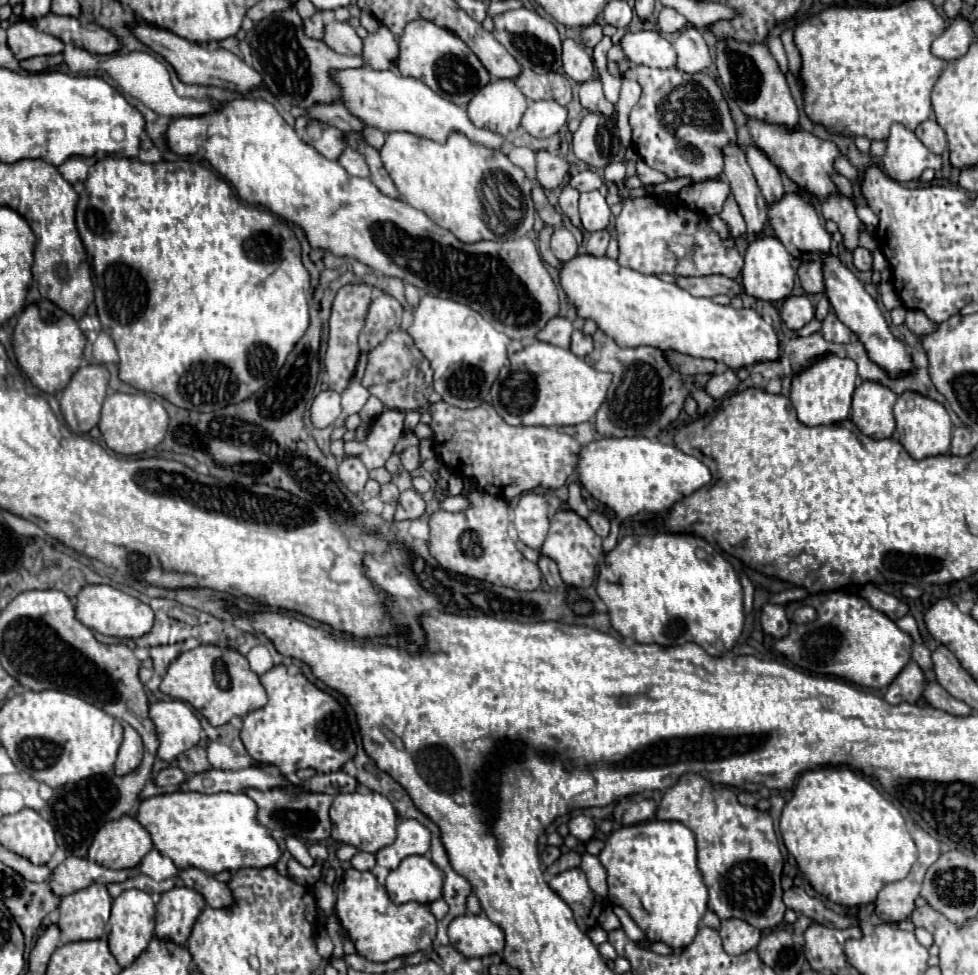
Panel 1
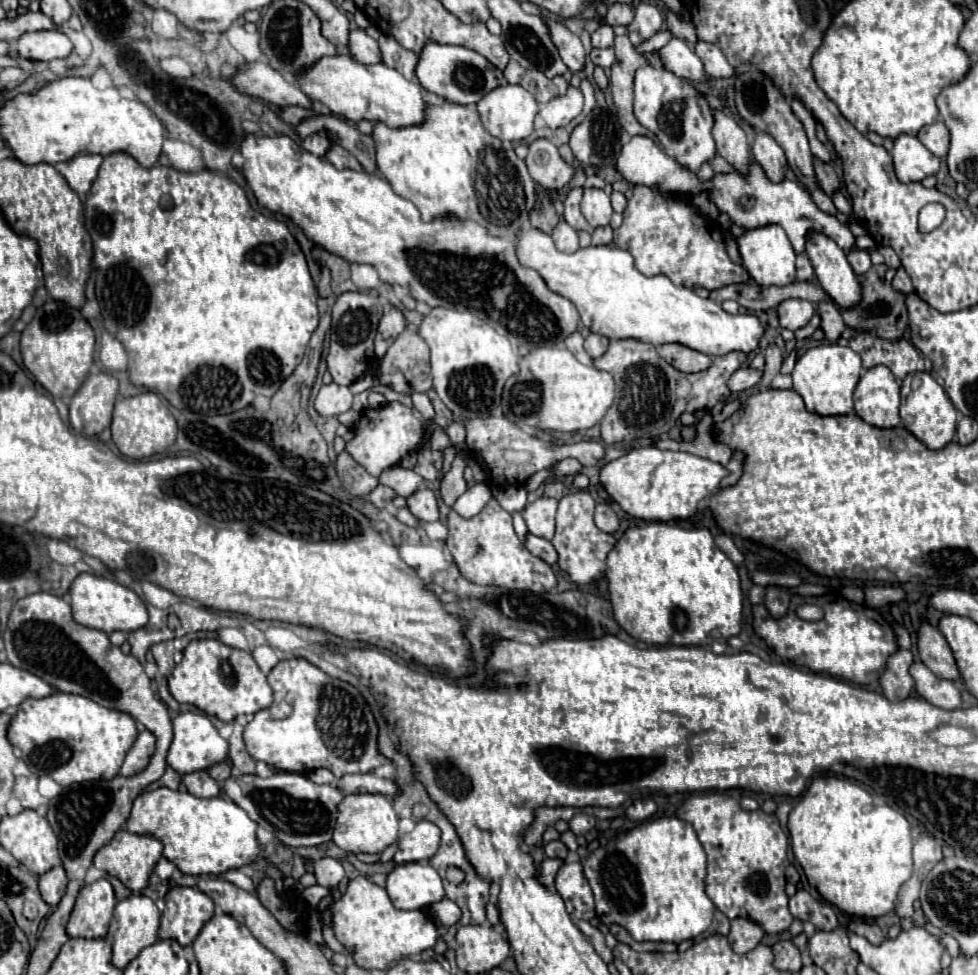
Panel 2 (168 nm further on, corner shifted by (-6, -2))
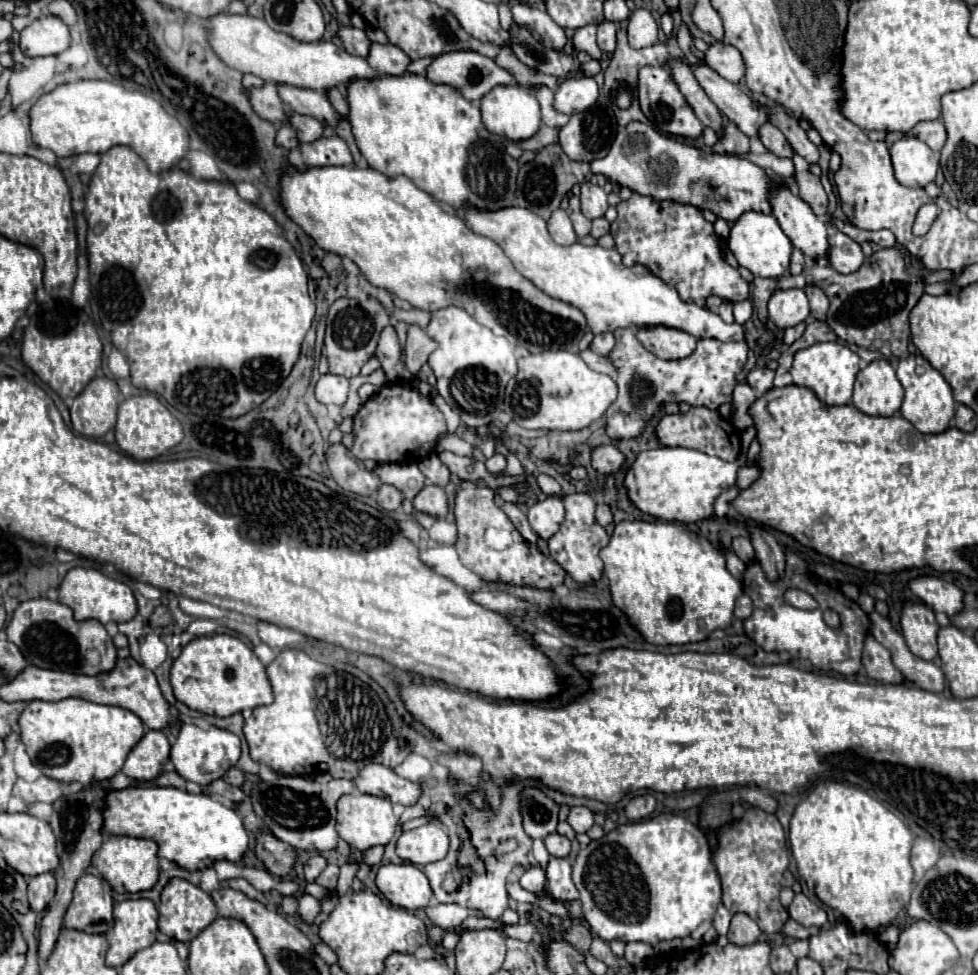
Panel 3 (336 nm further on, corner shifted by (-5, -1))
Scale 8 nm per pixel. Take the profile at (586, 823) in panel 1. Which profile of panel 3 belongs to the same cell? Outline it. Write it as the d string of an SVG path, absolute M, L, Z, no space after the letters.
M573 806L571 812L569 812L567 822L573 826L573 830L577 834L587 832L593 826L593 812L589 808L585 808L585 806Z

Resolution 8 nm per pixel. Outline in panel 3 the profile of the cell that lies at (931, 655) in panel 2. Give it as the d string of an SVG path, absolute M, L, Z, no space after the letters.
M907 602L901 612L901 632L909 650L923 658L933 660L937 656L937 632L939 624L935 612L923 602Z

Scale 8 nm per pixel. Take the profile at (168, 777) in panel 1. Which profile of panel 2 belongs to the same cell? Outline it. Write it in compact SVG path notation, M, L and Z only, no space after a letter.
M194 771L194 773L188 773L188 775L182 775L182 783L196 797L216 797L216 795L220 795L220 785L206 771Z

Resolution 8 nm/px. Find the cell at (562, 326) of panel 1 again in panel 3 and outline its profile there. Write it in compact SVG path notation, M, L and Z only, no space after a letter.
M585 350L585 352L581 352L579 356L589 364L589 368L593 368L593 370L597 370L597 372L603 372L603 374L609 374L609 376L615 378L617 368L611 364L609 358L603 358L603 356L599 356L599 354L591 352L591 350Z

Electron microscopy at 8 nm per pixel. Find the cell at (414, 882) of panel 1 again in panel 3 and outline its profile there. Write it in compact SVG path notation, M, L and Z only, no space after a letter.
M387 864L377 872L379 892L397 908L419 910L433 900L427 876L415 864Z

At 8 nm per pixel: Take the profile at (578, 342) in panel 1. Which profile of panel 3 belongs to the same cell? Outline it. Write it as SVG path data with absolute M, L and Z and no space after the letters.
M603 332L603 334L597 334L593 338L593 344L591 344L591 350L601 354L601 356L609 356L609 352L613 350L615 346L615 338L611 332Z

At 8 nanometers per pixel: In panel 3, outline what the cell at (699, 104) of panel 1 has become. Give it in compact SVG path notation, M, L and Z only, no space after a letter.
M645 66L639 72L639 102L643 114L651 120L655 128L661 128L667 134L673 136L685 136L685 138L697 138L703 132L703 124L697 120L693 108L689 108L687 100L681 96L677 84L673 84L673 78L665 68L653 68Z

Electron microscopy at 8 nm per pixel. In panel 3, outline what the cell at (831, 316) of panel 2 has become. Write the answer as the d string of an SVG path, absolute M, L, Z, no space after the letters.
M809 286L805 288L805 294L809 298L809 304L811 304L811 314L817 318L817 320L825 320L825 314L829 310L829 300L825 296L825 292L819 288L819 286Z

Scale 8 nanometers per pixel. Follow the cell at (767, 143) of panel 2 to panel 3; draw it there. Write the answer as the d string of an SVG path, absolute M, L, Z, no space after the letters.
M765 122L761 126L761 142L769 152L773 152L777 156L783 156L783 158L793 156L793 148L789 146L783 132L779 128L775 128L773 124L769 124L769 122Z

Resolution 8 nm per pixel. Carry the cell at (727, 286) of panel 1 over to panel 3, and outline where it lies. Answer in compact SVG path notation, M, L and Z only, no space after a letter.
M897 246L875 250L853 274L839 274L837 270L829 268L825 260L817 260L813 264L813 272L789 276L787 280L779 282L777 288L805 288L809 282L817 284L827 294L829 310L825 322L841 340L881 352L883 356L901 358L907 354L911 336L909 314L923 296L925 282L921 276L905 272L905 256Z

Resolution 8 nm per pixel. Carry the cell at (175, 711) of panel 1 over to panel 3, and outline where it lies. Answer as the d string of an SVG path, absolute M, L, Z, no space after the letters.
M181 724L179 736L171 748L171 762L175 764L175 770L191 782L209 786L213 780L223 778L229 768L237 764L241 756L241 742L235 734L221 730L221 728L211 728L211 730L201 730L193 724Z

